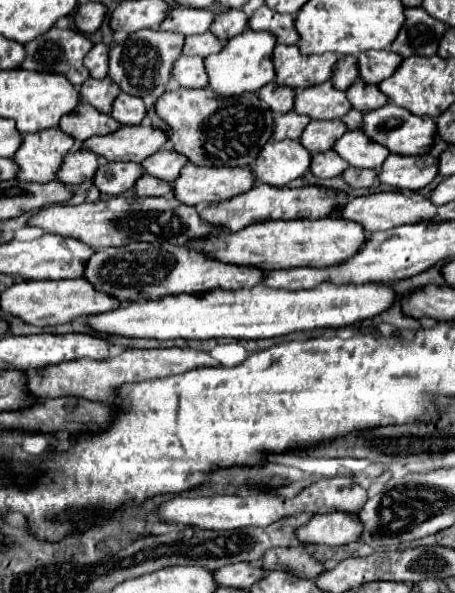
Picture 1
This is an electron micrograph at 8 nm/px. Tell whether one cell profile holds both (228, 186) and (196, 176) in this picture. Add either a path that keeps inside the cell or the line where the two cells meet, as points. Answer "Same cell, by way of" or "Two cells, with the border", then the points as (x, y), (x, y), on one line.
Same cell, by way of (228, 181)

